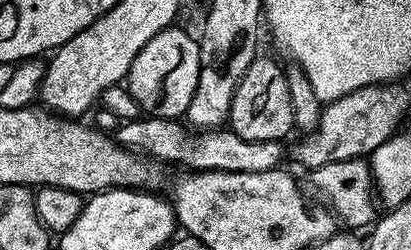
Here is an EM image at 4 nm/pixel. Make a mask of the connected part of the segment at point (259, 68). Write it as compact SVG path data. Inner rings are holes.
M265 56L255 58L248 72L244 72L236 88L236 96L232 98L228 126L236 132L236 136L244 136L244 140L260 141L282 140L290 129L295 129L292 97L288 90L286 71L282 66L278 67Z

